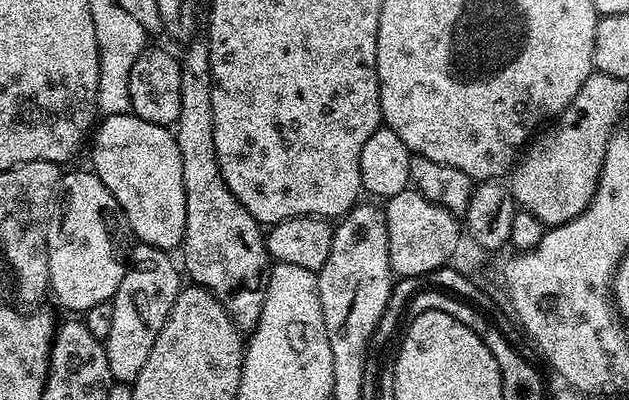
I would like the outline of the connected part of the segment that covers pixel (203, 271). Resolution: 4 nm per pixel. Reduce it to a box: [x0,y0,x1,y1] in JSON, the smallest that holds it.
[174,38,270,334]

